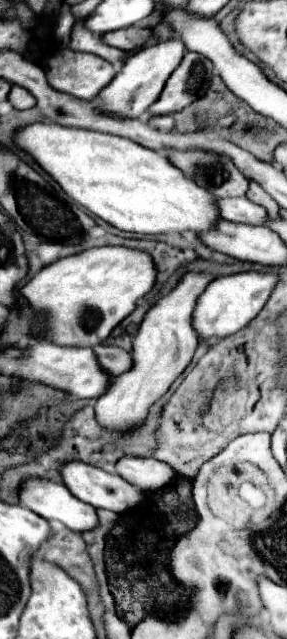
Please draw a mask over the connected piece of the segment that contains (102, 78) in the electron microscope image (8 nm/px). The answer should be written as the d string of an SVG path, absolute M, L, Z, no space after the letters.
M59 49L41 61L47 83L79 99L95 99L103 87L115 77L113 65L91 53L77 53L71 49Z

